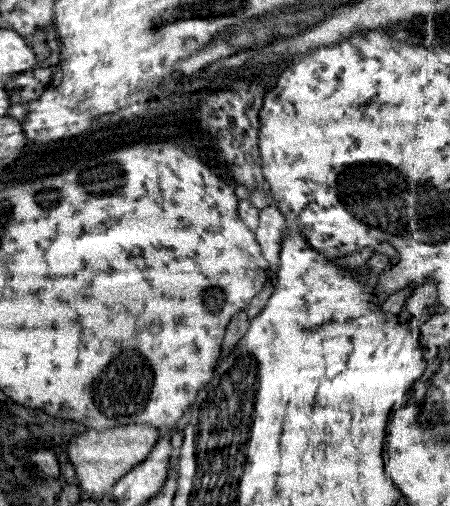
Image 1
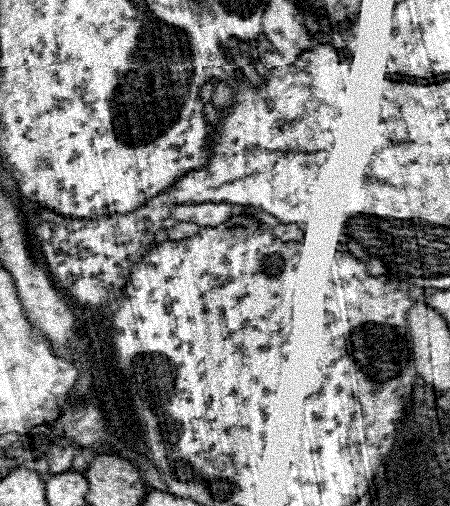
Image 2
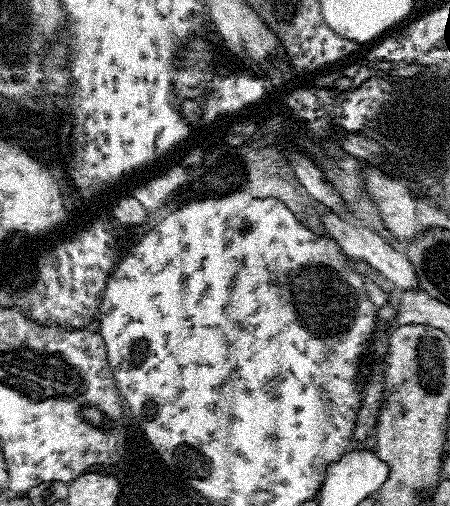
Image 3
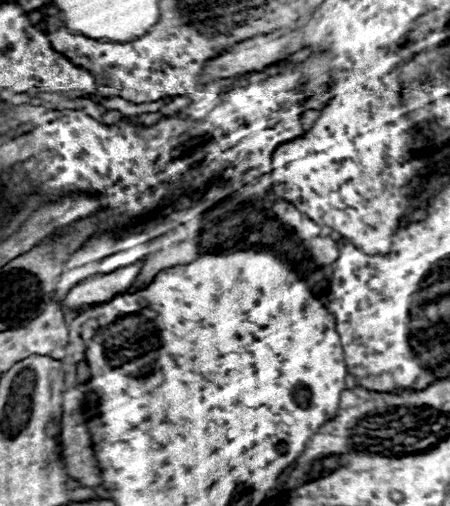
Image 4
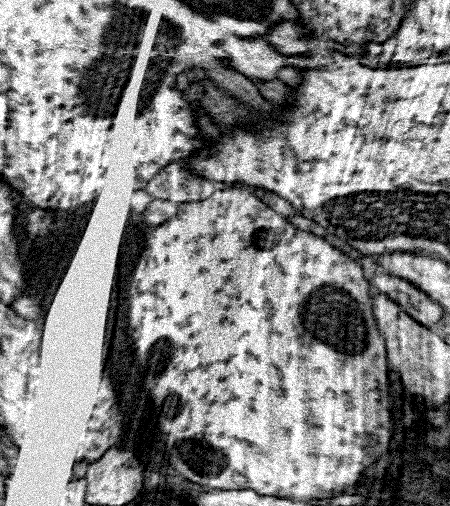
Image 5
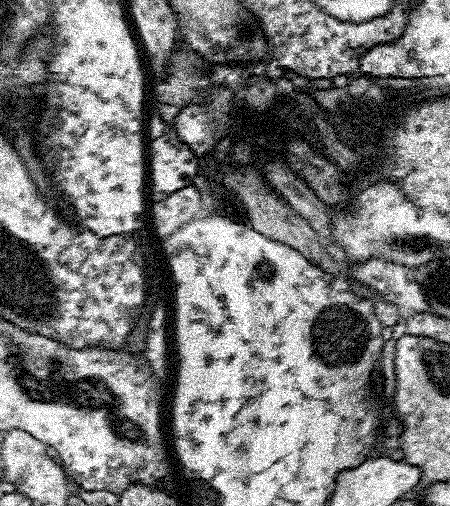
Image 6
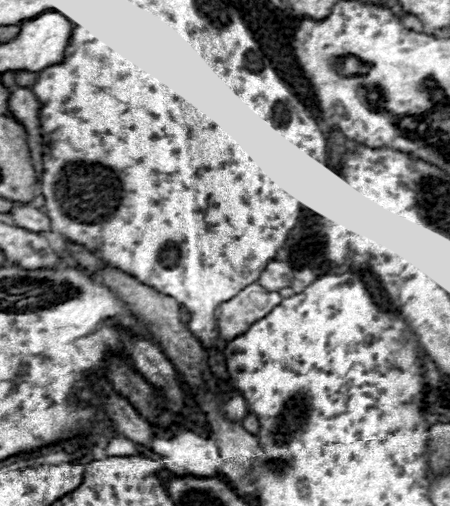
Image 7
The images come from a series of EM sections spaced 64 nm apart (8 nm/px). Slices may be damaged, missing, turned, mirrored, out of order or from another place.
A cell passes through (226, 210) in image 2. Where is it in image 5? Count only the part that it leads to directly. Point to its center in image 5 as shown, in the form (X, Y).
(178, 185)

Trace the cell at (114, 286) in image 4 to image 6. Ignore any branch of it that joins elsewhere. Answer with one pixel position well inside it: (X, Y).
(391, 281)

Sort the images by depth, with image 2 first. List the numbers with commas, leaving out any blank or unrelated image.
2, 1, 5, 7, 6, 3, 4

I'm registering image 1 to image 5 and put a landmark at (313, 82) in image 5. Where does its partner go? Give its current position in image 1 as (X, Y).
(387, 349)

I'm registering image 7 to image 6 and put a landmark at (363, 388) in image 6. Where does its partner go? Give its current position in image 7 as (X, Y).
(59, 143)

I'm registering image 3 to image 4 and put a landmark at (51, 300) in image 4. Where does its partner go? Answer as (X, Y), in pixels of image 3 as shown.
(413, 271)

